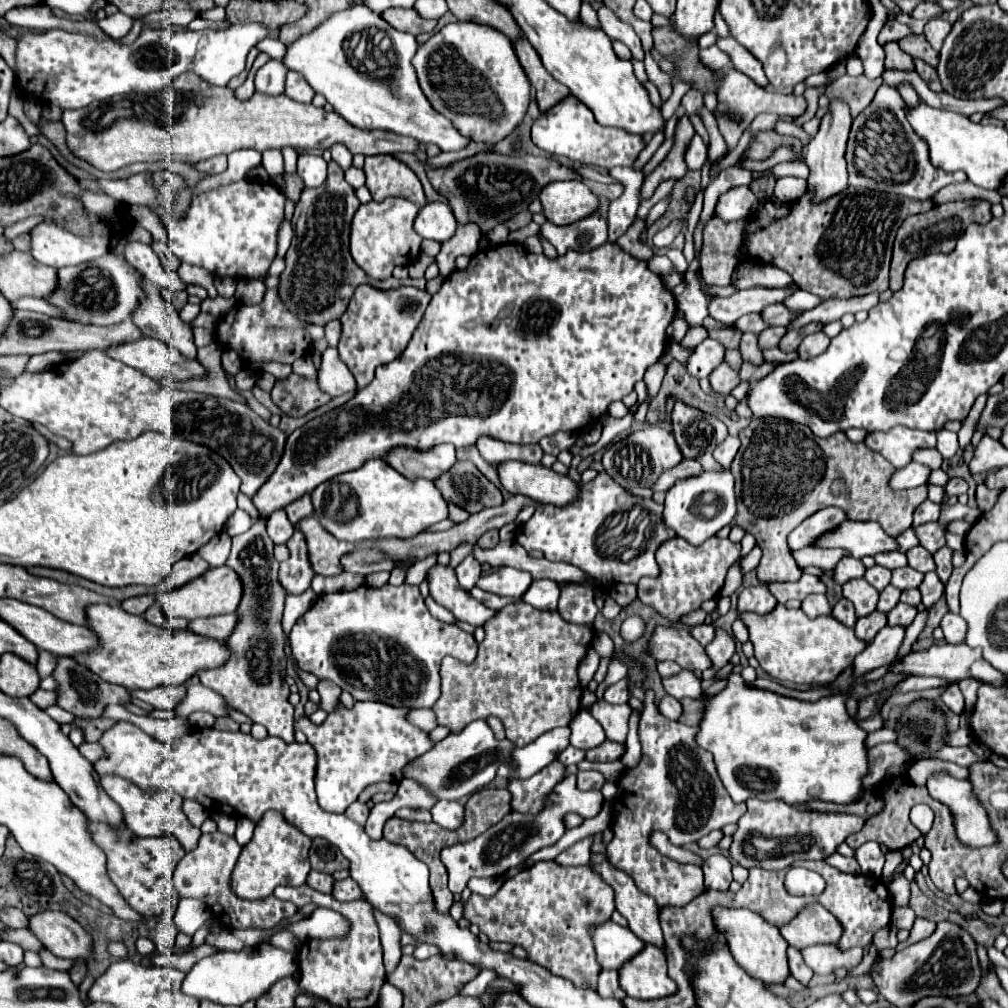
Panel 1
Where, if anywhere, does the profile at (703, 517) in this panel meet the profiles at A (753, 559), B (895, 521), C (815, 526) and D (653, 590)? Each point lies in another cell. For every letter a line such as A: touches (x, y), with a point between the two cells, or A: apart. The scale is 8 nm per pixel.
A: apart
B: touches (734, 494)
C: apart
D: touches (695, 544)

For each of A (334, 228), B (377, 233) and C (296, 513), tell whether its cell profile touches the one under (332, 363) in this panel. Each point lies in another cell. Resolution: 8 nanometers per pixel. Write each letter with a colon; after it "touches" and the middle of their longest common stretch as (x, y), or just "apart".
A: apart
B: apart
C: apart

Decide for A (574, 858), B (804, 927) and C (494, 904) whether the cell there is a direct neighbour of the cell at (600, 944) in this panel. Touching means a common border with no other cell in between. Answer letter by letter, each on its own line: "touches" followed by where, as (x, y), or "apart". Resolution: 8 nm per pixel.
A: apart
B: apart
C: touches (592, 942)

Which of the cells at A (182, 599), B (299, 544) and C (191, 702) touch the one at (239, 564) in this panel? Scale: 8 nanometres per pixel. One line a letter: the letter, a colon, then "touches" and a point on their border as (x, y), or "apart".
A: touches (238, 579)
B: touches (279, 581)
C: touches (215, 692)

